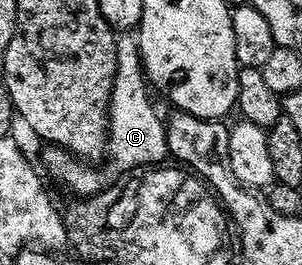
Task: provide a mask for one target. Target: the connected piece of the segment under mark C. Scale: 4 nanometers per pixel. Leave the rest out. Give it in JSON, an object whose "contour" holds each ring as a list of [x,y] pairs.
{"contour":[[[132,35],[117,36],[117,69],[113,78],[113,89],[109,95],[107,117],[107,157],[121,174],[129,174],[142,166],[157,166],[161,159],[169,156],[162,117],[157,117],[149,101],[150,89],[141,67],[141,54]]]}

